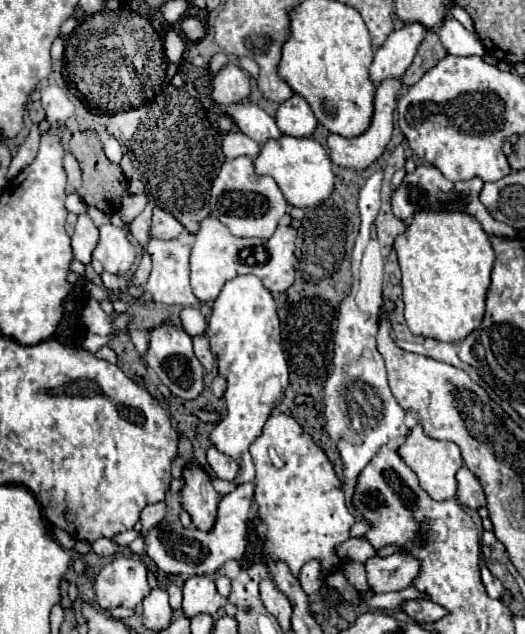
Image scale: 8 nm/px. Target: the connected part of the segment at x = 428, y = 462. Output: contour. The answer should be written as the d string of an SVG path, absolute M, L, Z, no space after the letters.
M417 425L411 429L411 433L405 439L405 445L399 447L399 455L401 459L409 465L409 469L415 471L421 487L435 499L435 501L445 501L445 499L453 499L457 493L457 479L455 473L459 471L459 467L463 465L461 459L461 451L455 443L451 441L437 441L431 439L423 433L423 427Z

